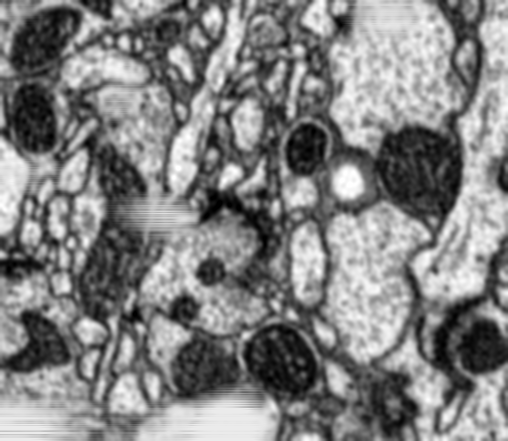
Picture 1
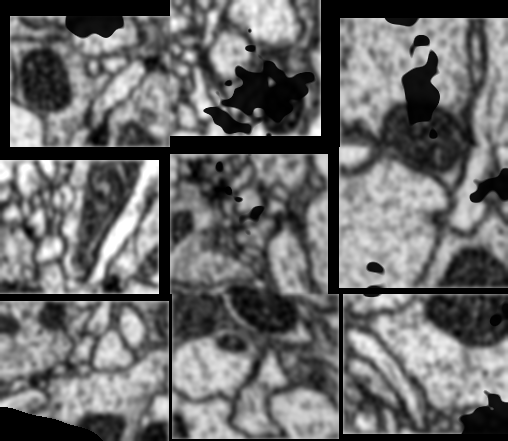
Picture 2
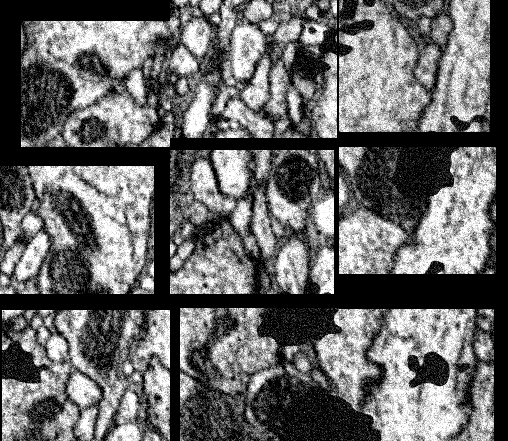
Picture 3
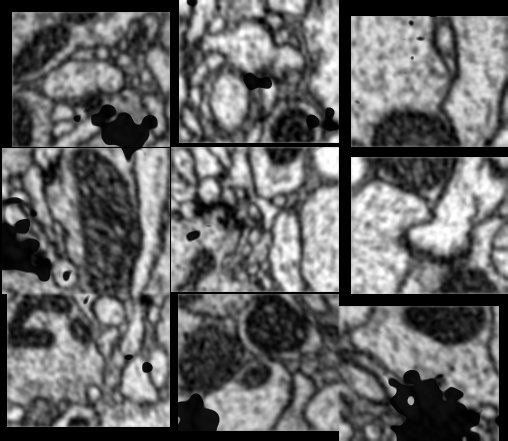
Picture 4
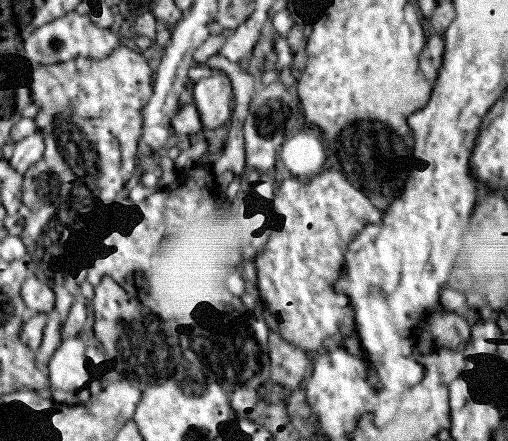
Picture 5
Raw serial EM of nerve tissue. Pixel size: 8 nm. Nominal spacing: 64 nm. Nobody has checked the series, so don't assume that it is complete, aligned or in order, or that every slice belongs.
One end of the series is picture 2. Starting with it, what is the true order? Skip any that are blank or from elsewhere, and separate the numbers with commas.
2, 4, 1, 5, 3

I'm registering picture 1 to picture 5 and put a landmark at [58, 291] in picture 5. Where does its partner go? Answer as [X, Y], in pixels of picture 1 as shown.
[108, 327]

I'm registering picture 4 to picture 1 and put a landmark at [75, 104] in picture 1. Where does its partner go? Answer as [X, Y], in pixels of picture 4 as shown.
[52, 111]

